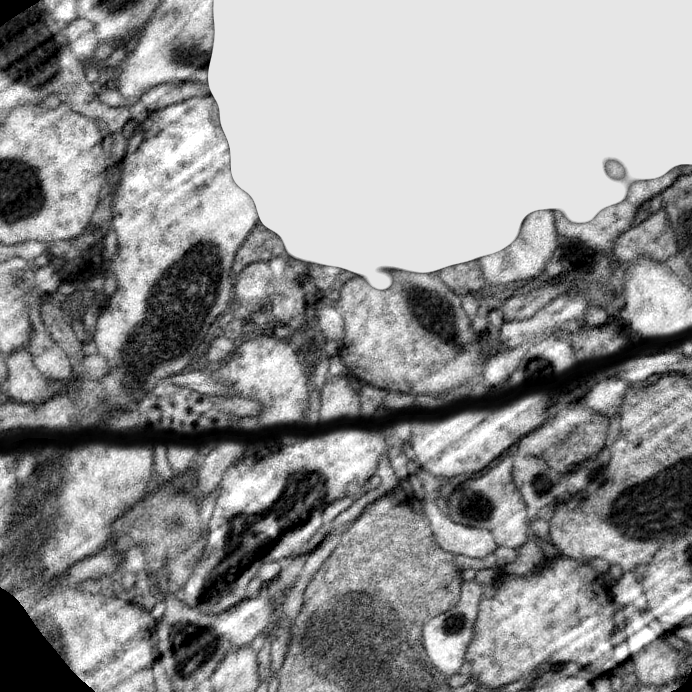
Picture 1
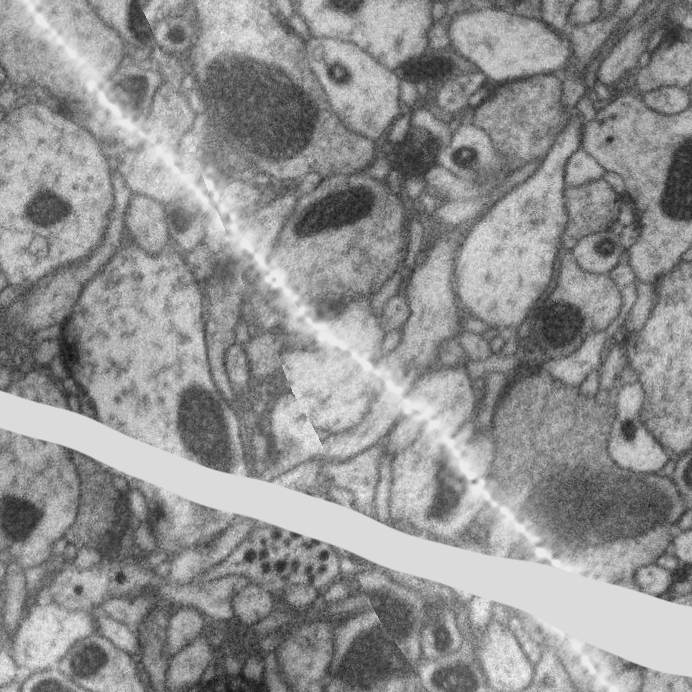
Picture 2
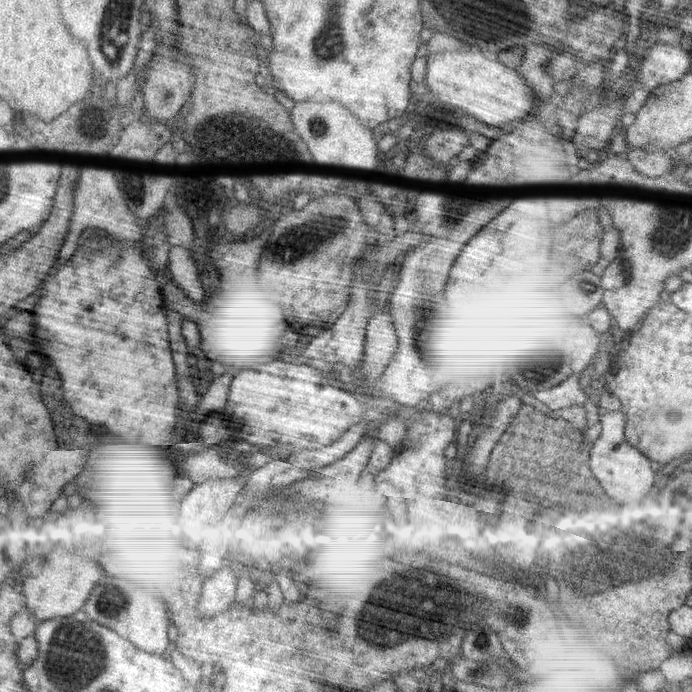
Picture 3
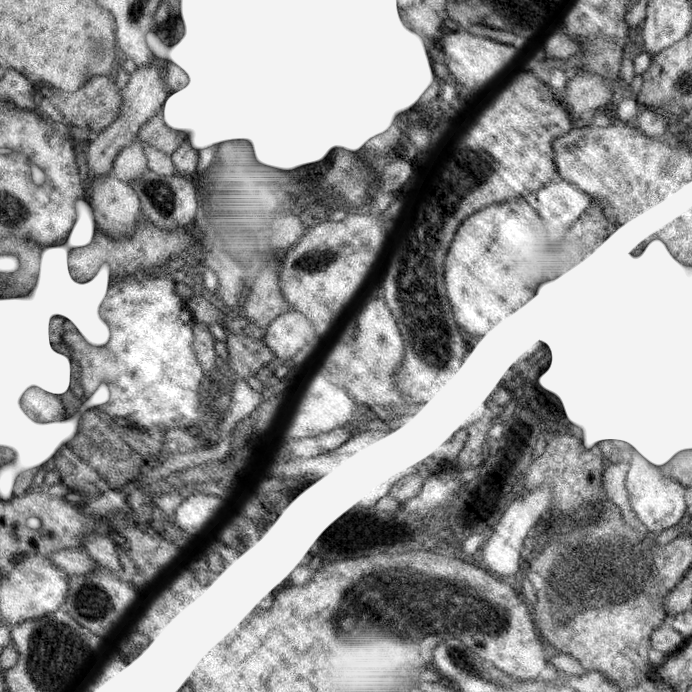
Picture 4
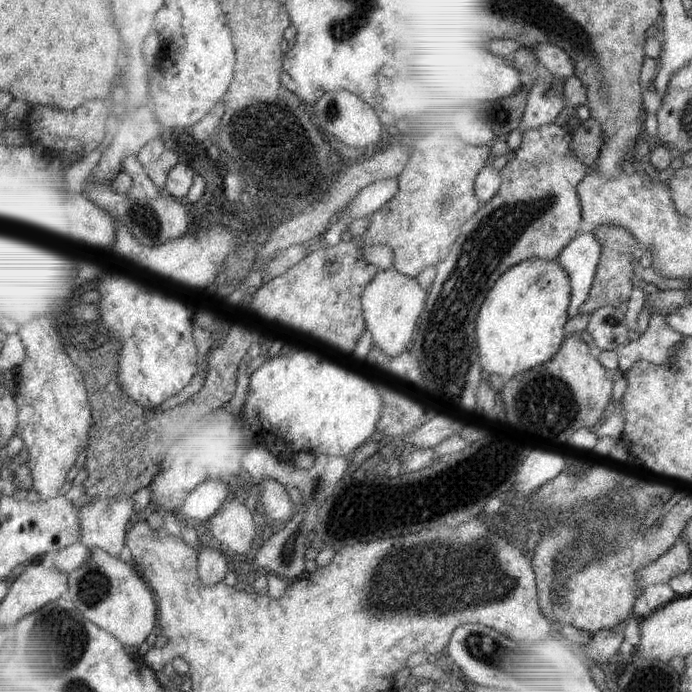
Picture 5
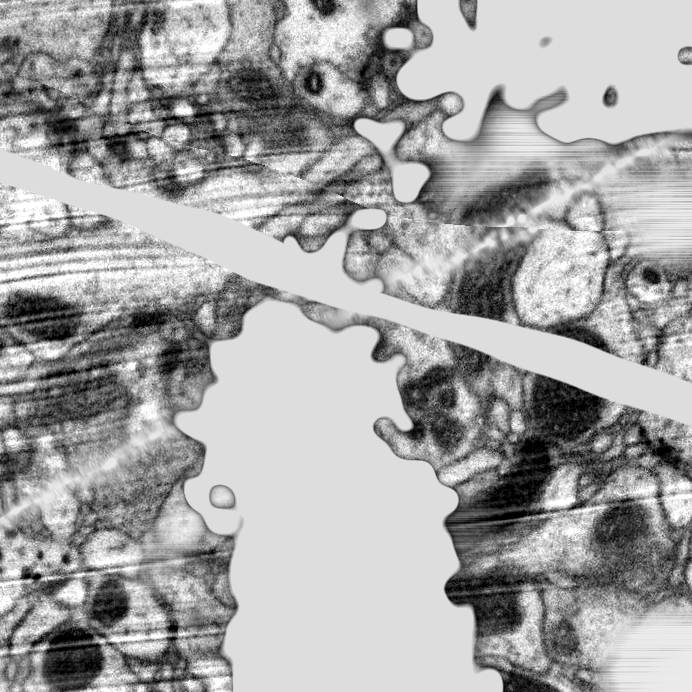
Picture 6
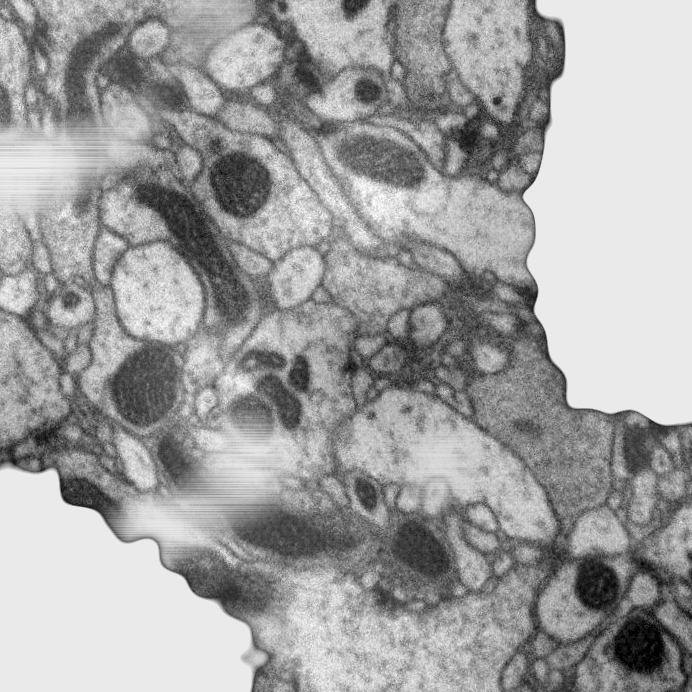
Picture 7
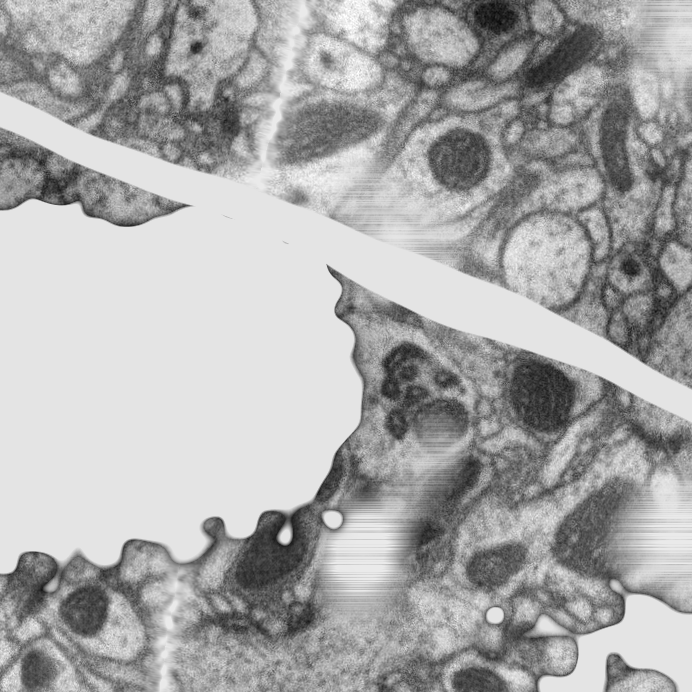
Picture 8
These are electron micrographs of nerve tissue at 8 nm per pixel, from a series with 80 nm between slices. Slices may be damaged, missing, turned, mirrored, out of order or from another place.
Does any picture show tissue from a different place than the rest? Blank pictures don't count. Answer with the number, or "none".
none

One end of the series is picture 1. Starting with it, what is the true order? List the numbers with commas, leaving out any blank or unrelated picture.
1, 2, 3, 4, 5, 6, 7, 8

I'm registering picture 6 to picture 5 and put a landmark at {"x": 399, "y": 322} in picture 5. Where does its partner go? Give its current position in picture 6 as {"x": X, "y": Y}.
{"x": 431, "y": 286}

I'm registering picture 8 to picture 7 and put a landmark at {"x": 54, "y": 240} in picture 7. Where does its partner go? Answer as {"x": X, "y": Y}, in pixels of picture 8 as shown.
{"x": 647, "y": 213}

